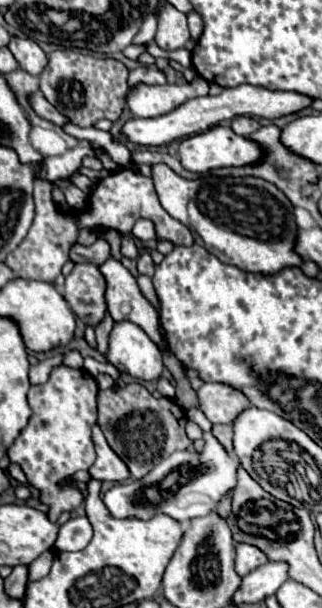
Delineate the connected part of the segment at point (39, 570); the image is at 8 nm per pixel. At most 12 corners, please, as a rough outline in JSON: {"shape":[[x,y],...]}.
{"shape":[[44,552],[28,566],[28,582],[46,576],[54,554]]}

